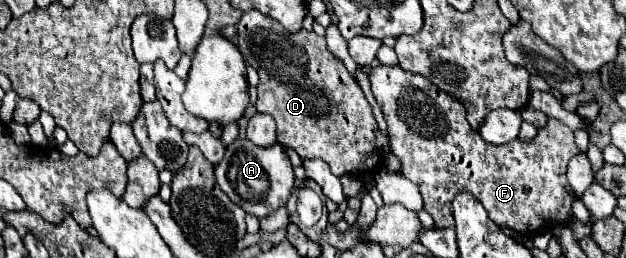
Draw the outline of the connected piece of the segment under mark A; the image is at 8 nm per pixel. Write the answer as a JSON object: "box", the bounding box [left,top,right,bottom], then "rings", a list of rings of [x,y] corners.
{"box":[216,139,294,217],"rings":[[[236,139],[232,145],[228,145],[224,159],[216,167],[216,179],[220,189],[234,203],[238,203],[238,207],[256,217],[266,217],[274,213],[278,207],[286,205],[294,187],[294,171],[282,145],[276,143],[264,149],[250,143],[248,139]]]}

